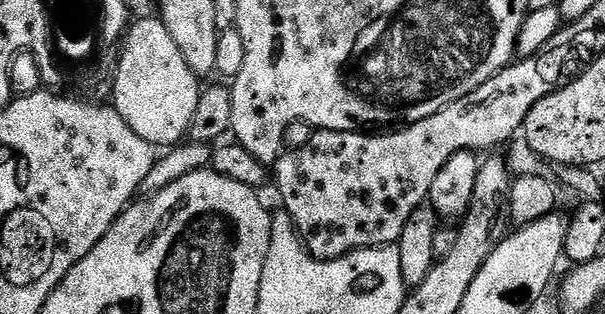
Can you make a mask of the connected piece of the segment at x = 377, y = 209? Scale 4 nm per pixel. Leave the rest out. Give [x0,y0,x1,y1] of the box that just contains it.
[275,54,563,260]

